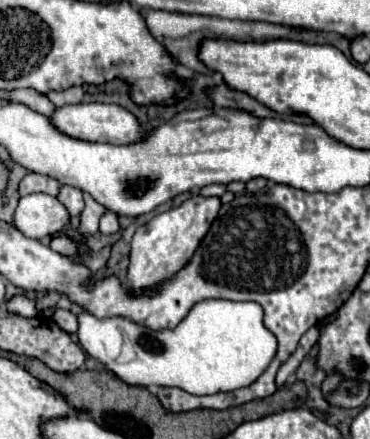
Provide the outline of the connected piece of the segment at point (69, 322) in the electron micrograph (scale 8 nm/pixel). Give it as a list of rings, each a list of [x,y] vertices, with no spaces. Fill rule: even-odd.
[[[56,309],[56,313],[52,315],[52,319],[56,321],[58,327],[62,327],[64,331],[68,333],[76,333],[78,331],[78,321],[76,321],[76,315],[70,313],[70,311],[64,311],[64,309]]]

